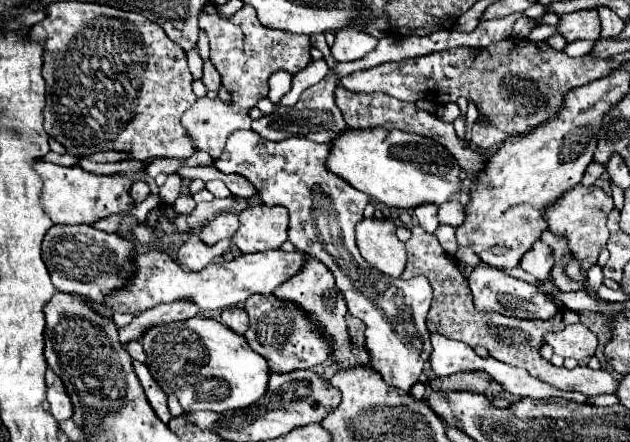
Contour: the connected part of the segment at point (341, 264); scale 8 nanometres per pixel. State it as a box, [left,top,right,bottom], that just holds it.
[213,130,433,392]

